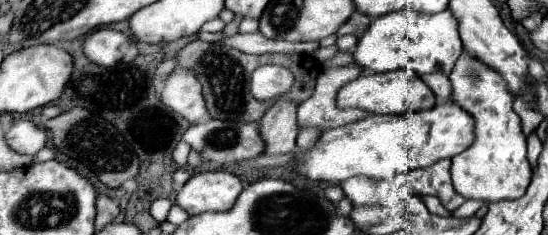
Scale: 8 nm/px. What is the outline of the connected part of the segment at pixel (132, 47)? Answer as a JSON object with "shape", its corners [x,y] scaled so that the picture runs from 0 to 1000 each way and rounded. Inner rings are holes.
{"shape":[[[181,119],[166,136],[155,162],[151,221],[159,230],[166,264],[192,281],[192,289],[203,289],[217,264],[235,272],[254,238],[250,170],[243,170],[239,153],[224,136],[203,128],[203,119]]]}

